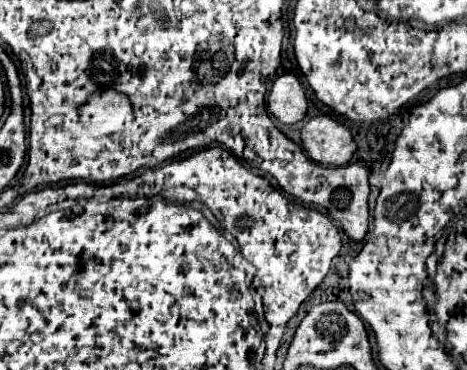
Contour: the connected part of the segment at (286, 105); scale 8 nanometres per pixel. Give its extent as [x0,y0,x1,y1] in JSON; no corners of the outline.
[267,74,307,124]

